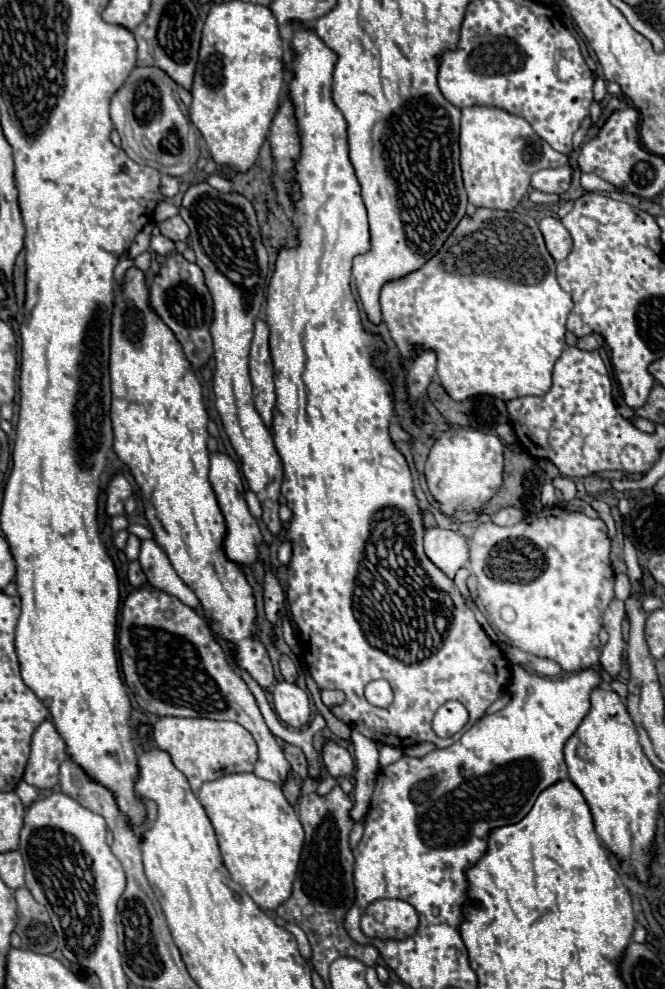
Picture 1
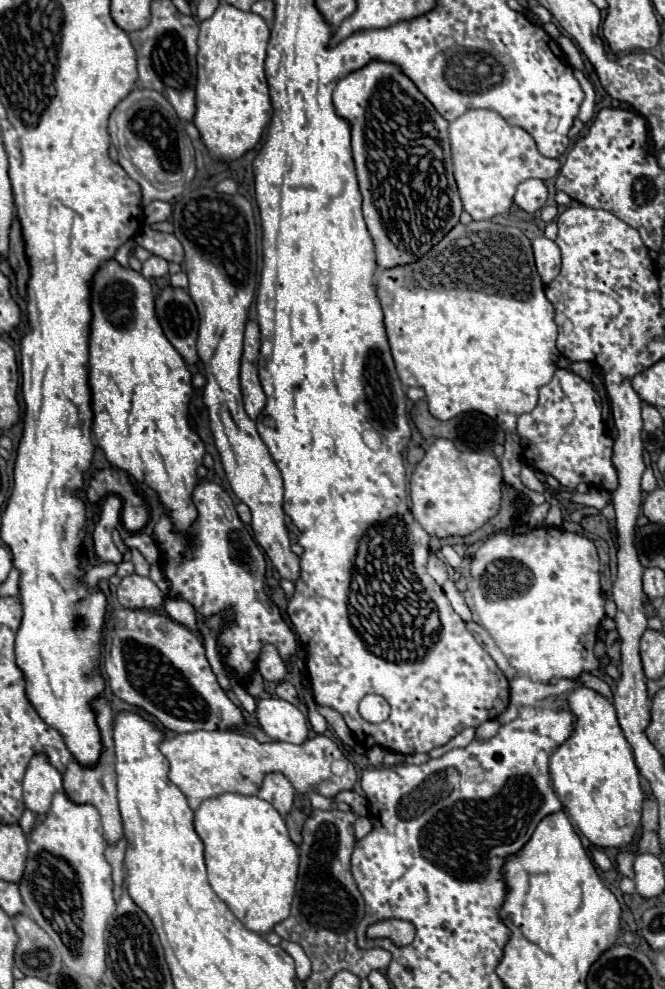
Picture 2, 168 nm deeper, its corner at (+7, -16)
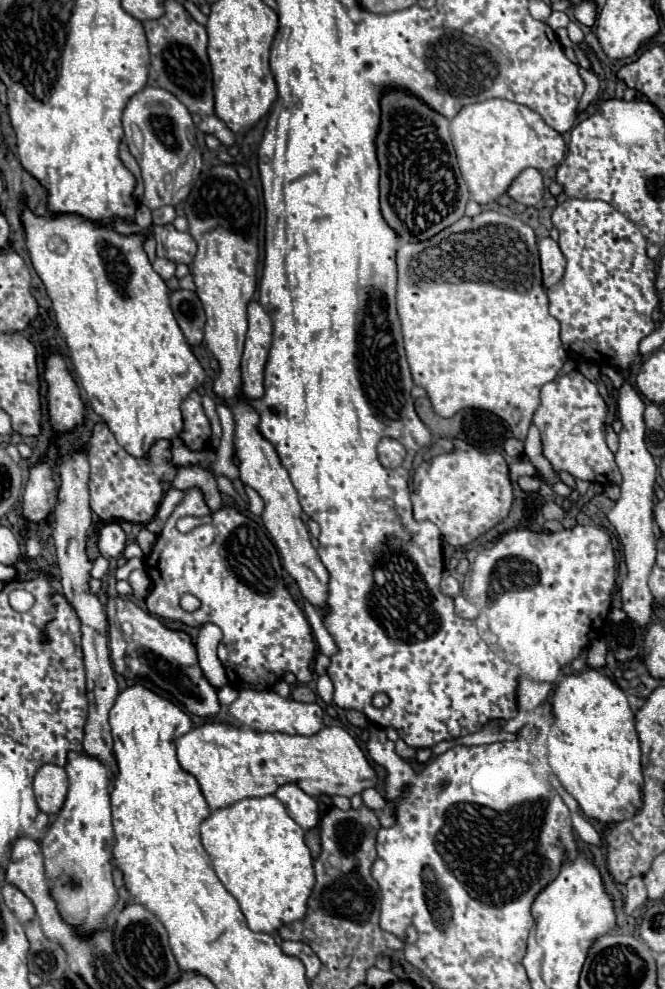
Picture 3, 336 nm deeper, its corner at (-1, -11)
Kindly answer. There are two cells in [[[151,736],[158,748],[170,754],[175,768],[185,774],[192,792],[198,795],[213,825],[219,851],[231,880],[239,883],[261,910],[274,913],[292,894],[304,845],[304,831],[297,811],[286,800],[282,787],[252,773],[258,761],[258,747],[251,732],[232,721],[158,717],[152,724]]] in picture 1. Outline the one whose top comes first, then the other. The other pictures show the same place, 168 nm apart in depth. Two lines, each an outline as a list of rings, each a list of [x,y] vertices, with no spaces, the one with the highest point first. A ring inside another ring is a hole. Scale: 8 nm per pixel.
[[[158,717],[158,720],[152,724],[151,736],[158,748],[170,754],[175,768],[185,774],[195,795],[198,795],[205,782],[217,780],[217,778],[227,774],[252,773],[255,763],[258,761],[257,742],[251,732],[237,722],[209,718]]]
[[[235,773],[205,782],[198,797],[213,825],[219,851],[231,880],[239,883],[261,910],[274,913],[292,894],[304,845],[302,824],[296,809],[283,795],[282,787],[253,773]]]

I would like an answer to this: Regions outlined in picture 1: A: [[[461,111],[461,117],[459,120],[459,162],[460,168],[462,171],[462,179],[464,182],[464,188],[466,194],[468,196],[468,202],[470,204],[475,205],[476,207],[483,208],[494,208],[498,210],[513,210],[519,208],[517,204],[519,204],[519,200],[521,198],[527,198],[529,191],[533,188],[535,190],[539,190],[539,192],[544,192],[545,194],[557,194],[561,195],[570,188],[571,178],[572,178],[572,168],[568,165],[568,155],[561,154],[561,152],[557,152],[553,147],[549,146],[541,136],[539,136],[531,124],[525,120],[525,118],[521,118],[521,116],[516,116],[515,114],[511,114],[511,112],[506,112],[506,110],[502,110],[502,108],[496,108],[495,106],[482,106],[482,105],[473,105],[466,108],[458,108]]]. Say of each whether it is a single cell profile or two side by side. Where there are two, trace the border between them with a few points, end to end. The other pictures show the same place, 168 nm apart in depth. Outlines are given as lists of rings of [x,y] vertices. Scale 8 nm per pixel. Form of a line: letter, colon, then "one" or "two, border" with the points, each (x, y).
A: two, border (567, 165), (538, 169), (530, 176), (530, 189)

